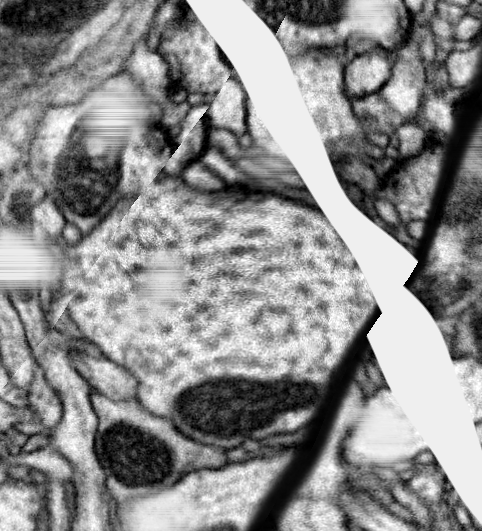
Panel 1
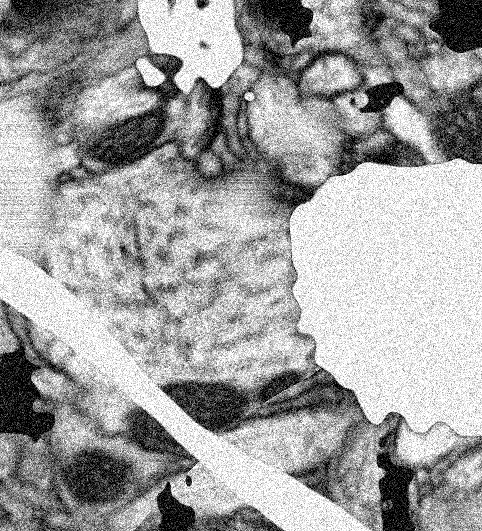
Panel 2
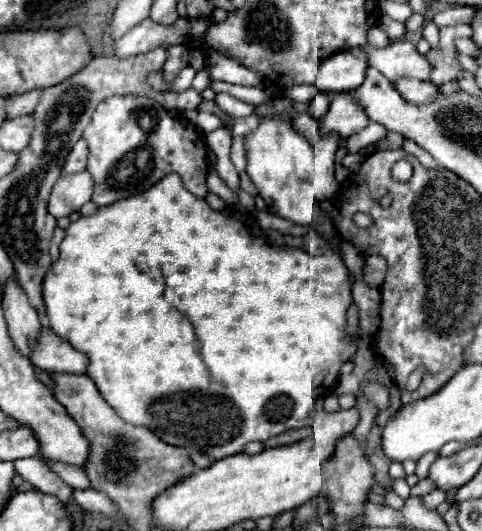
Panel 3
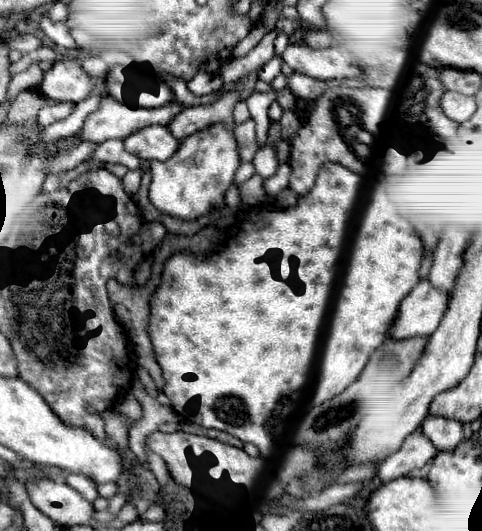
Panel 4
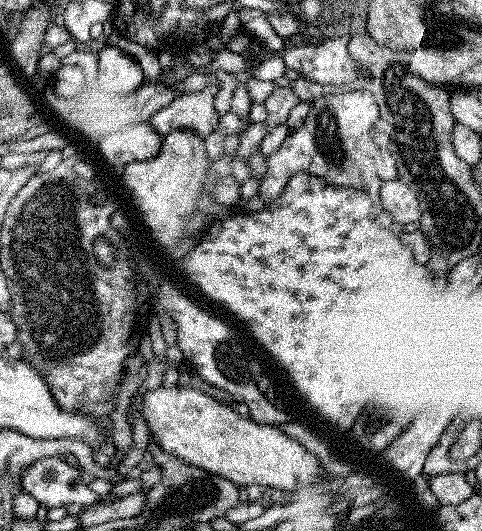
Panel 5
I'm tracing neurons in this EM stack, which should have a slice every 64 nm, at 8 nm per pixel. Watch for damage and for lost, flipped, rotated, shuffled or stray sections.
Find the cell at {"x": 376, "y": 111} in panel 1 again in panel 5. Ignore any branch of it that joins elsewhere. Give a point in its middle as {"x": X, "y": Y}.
{"x": 194, "y": 110}

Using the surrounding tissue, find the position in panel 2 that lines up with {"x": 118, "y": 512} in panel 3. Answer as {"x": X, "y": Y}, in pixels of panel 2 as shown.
{"x": 93, "y": 528}

